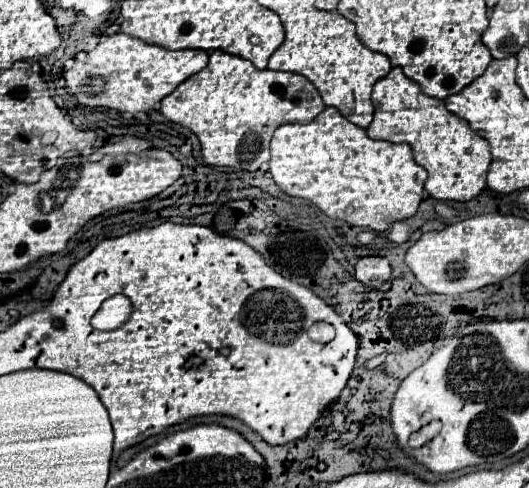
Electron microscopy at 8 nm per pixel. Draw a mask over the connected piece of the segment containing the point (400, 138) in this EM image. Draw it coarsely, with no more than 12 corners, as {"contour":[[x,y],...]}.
{"contour":[[393,68],[373,140],[409,144],[431,198],[483,192],[489,144]]}

